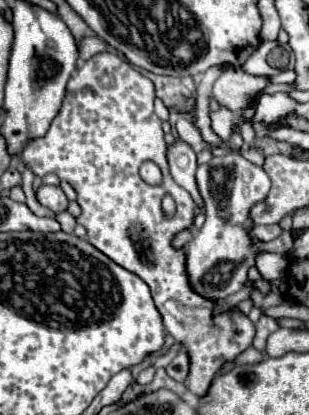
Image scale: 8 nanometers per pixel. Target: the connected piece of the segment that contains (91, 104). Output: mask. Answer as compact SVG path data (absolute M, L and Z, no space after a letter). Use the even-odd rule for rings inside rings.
M98 53L92 59L88 59L80 69L76 69L76 73L70 77L70 81L66 85L66 97L64 97L62 107L60 107L58 115L54 117L48 133L44 137L30 139L24 145L22 163L28 169L32 169L34 175L54 173L60 179L68 181L78 195L76 201L78 201L82 213L76 217L76 221L80 225L84 225L84 229L88 233L88 241L98 251L108 255L114 263L136 273L142 281L148 283L148 287L152 291L152 299L164 319L166 331L176 339L176 343L182 345L182 349L190 357L190 371L186 377L188 389L192 393L196 393L198 397L202 397L204 389L208 389L212 377L220 371L220 367L224 363L230 363L238 353L242 353L244 349L248 349L252 345L254 323L244 313L240 313L238 307L234 307L226 313L214 315L216 301L198 295L190 285L190 279L186 273L184 247L180 247L180 249L172 247L172 241L180 231L192 229L196 203L192 201L190 193L186 189L182 189L180 185L176 185L176 181L170 177L168 161L164 157L166 141L164 141L164 133L162 133L162 121L154 113L154 97L156 97L154 83L148 77L144 77L142 73L138 73L126 59L112 55L112 53ZM144 161L154 161L160 167L160 171L164 175L162 185L152 187L140 179L138 169ZM164 193L170 193L176 201L176 207L178 207L176 215L172 219L164 219L162 209L160 209L160 201L162 201Z

